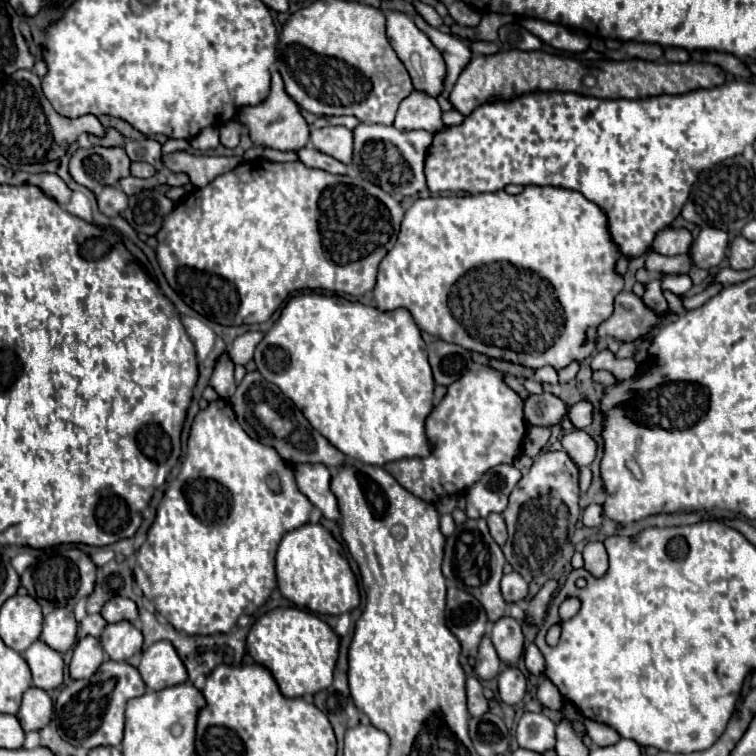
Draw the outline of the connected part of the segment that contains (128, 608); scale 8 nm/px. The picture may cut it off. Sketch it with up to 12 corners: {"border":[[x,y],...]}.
{"border":[[112,598],[100,612],[106,622],[138,622],[130,598]]}

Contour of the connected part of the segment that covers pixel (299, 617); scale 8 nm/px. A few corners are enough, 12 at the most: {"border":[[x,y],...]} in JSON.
{"border":[[276,608],[246,650],[286,698],[332,684],[340,638],[312,612]]}

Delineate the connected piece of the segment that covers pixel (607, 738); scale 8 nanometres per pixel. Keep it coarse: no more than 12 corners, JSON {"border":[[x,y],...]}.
{"border":[[584,720],[596,746],[614,744],[614,730],[606,724]]}

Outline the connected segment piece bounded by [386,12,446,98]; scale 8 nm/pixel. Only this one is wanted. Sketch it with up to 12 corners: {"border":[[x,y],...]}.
{"border":[[402,12],[386,34],[414,90],[438,98],[446,64],[438,48]]}

